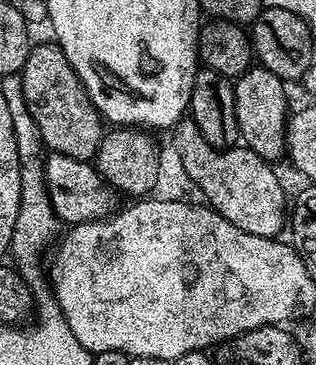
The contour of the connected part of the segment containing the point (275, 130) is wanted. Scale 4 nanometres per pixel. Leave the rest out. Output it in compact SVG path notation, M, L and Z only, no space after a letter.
M252 66L248 71L233 81L234 109L238 119L238 135L245 147L252 149L260 158L271 162L283 159L286 152L286 112L287 85L272 70L261 66Z

